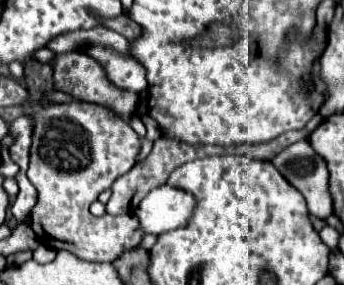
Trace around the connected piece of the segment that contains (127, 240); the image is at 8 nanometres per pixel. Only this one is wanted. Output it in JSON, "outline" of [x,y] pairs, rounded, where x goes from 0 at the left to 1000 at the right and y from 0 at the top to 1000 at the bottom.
{"outline":[[[148,316],[131,330],[131,351],[195,365],[90,358],[67,393],[96,421],[78,618],[113,681],[73,786],[102,807],[108,842],[131,863],[195,877],[259,919],[328,919],[358,877],[369,884],[410,849],[416,814],[404,807],[404,772],[375,751],[305,751],[282,765],[259,744],[259,723],[299,667],[323,660],[334,625],[387,589],[392,547],[410,519],[404,484],[422,477],[422,442],[410,414],[381,414],[375,442],[288,365],[206,358],[212,344],[183,323]]]}

